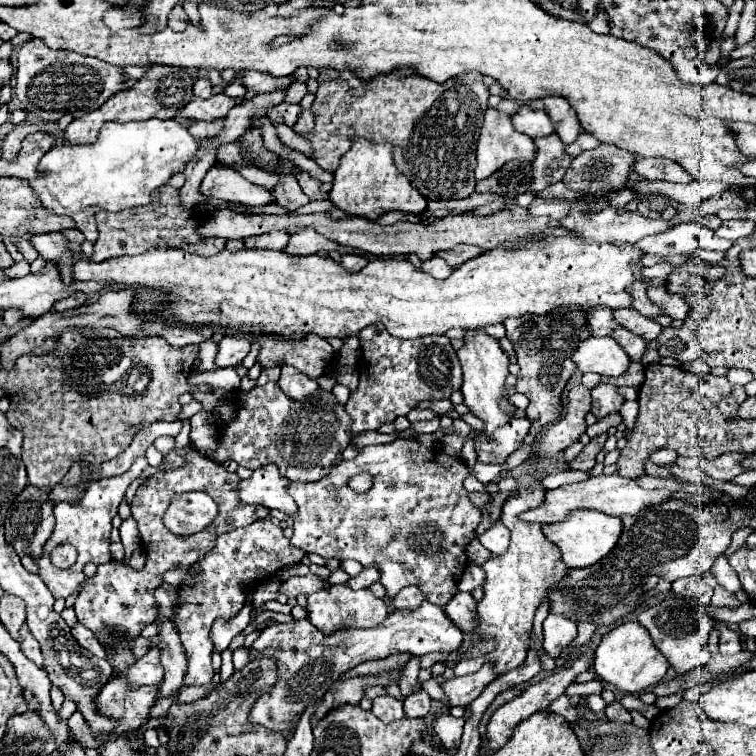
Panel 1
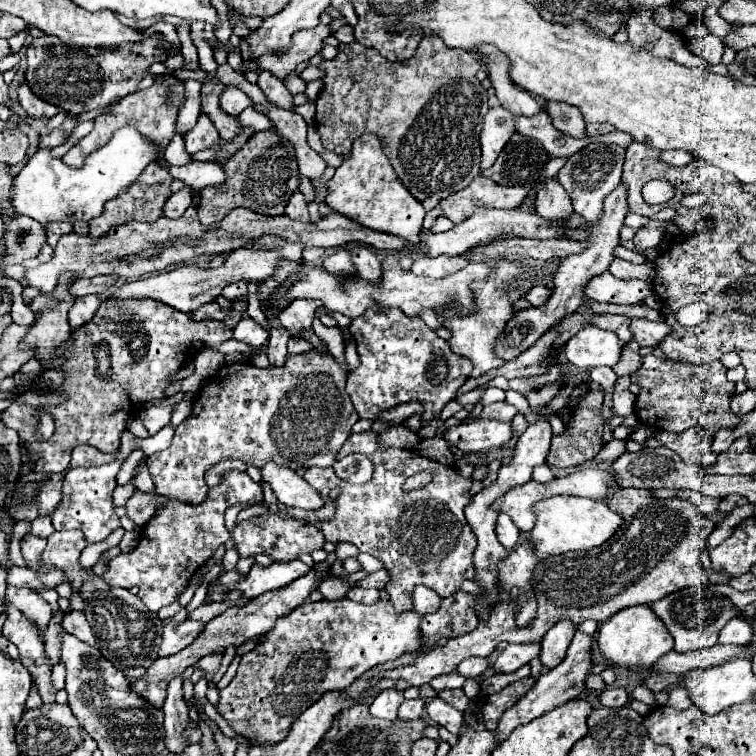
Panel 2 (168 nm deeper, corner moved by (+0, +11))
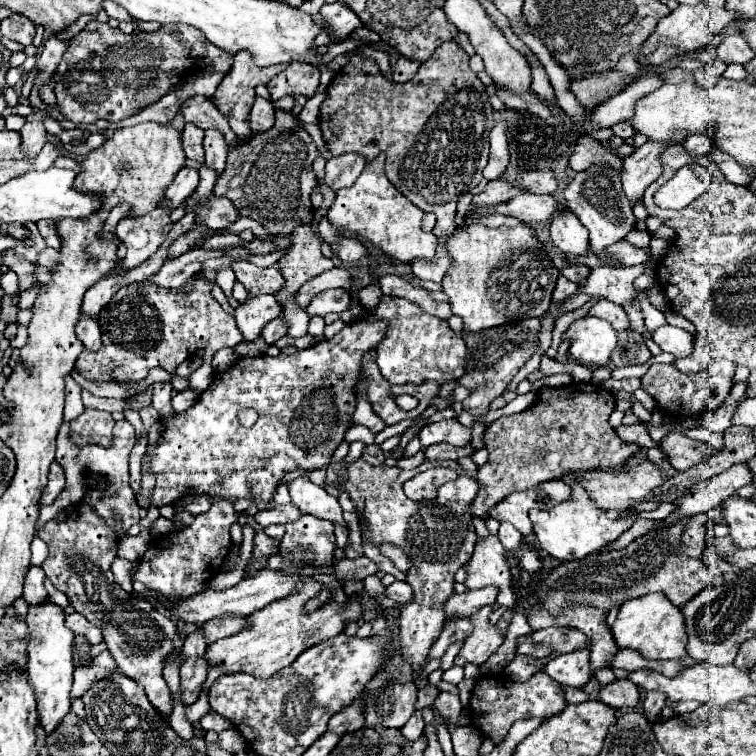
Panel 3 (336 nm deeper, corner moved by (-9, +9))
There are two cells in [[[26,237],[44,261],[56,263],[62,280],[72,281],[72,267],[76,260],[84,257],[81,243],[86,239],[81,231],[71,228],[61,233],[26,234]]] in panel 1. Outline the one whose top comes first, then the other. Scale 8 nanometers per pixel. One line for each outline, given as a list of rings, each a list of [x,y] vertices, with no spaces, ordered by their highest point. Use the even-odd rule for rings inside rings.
[[[77,228],[64,229],[61,233],[68,239],[74,258],[78,260],[80,257],[84,257],[84,254],[81,252],[81,243],[86,240],[83,233],[78,231]]]
[[[62,233],[26,234],[44,261],[56,263],[60,277],[66,282],[72,281],[72,267],[76,263],[69,241]]]

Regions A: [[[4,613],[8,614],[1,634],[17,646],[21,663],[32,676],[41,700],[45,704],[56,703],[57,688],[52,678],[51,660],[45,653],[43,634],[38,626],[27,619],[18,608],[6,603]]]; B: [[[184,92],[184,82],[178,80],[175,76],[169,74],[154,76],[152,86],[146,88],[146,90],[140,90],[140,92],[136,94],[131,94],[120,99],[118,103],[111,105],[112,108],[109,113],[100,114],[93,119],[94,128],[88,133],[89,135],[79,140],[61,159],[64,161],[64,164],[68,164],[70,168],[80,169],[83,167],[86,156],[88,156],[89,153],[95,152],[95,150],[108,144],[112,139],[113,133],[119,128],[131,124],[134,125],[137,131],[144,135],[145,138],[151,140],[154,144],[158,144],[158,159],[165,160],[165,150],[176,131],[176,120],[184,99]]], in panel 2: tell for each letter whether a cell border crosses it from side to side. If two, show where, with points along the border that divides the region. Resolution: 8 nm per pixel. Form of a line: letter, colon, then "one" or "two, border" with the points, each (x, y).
A: one
B: one

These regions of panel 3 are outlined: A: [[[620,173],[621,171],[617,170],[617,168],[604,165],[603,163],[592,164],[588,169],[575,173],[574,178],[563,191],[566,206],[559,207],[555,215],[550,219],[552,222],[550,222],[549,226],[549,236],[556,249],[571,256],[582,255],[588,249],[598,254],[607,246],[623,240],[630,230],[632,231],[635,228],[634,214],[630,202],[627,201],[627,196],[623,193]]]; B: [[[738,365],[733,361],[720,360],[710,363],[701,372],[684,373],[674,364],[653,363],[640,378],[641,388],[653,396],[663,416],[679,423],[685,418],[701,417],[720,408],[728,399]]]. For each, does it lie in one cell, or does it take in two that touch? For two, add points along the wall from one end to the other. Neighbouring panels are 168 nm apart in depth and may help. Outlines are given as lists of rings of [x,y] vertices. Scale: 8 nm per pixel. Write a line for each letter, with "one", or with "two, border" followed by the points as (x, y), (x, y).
A: two, border (566, 205), (588, 230), (589, 248)
B: one

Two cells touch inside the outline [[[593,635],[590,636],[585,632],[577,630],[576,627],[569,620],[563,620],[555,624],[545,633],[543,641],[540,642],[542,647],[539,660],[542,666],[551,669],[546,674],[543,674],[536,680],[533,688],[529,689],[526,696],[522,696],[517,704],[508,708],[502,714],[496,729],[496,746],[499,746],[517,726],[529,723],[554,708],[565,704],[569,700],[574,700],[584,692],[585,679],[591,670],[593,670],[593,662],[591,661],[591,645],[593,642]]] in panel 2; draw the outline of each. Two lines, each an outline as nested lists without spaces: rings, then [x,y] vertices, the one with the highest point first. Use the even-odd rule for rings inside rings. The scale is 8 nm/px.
[[[563,620],[545,633],[543,641],[540,642],[542,651],[539,660],[543,664],[542,666],[552,669],[561,664],[568,649],[570,649],[575,632],[576,627],[573,623],[569,620]]]
[[[576,629],[570,649],[568,649],[568,653],[566,653],[566,657],[561,661],[561,664],[540,676],[533,685],[533,688],[529,689],[529,693],[526,693],[526,696],[522,696],[517,704],[508,708],[502,714],[496,729],[496,746],[499,746],[499,744],[507,739],[517,726],[529,723],[539,718],[539,716],[553,711],[560,704],[574,700],[574,698],[579,697],[584,692],[583,690],[586,690],[585,679],[592,673],[591,670],[593,670],[594,666],[591,661],[591,642],[593,642],[593,637],[593,635],[590,636]]]

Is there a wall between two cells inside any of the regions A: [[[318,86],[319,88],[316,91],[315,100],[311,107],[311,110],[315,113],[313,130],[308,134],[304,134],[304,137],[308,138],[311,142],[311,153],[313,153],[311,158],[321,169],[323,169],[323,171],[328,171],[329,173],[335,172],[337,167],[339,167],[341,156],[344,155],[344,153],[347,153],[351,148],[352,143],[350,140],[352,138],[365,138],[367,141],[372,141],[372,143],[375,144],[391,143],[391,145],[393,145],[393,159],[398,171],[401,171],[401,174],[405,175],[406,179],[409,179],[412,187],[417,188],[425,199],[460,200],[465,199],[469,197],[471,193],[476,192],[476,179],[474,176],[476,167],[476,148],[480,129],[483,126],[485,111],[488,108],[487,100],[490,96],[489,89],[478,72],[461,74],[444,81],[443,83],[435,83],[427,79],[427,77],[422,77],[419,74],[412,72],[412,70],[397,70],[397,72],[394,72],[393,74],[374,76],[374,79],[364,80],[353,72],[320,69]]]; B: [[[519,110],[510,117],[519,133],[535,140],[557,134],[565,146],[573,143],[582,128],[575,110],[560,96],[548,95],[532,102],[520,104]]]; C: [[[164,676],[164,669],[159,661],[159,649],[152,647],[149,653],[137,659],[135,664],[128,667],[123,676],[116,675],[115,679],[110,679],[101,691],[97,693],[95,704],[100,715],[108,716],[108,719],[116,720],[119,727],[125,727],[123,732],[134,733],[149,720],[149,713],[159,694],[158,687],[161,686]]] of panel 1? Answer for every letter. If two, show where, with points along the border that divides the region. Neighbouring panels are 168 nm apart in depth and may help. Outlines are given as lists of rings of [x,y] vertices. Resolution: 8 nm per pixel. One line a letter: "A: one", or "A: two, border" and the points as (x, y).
A: one
B: two, border (525, 104), (534, 109), (541, 109), (555, 125), (556, 133)
C: two, border (121, 677), (133, 687), (143, 685), (157, 687)

